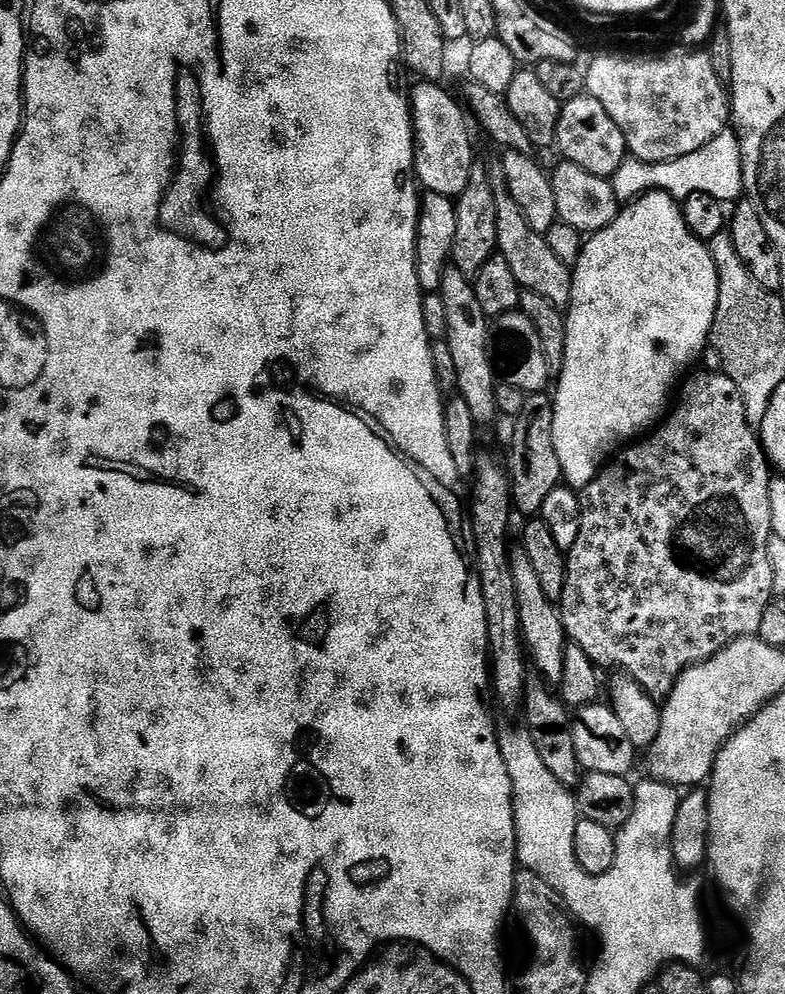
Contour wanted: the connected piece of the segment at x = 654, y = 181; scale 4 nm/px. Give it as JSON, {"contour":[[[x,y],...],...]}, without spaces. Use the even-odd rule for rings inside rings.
{"contour":[[[732,130],[718,134],[718,138],[714,138],[714,142],[710,142],[707,148],[665,164],[644,164],[638,159],[629,158],[610,179],[614,194],[621,202],[635,202],[641,196],[655,193],[657,190],[669,192],[677,198],[712,196],[716,200],[736,202],[743,197],[740,195],[745,195],[746,192],[744,155],[740,149],[740,137]]]}

